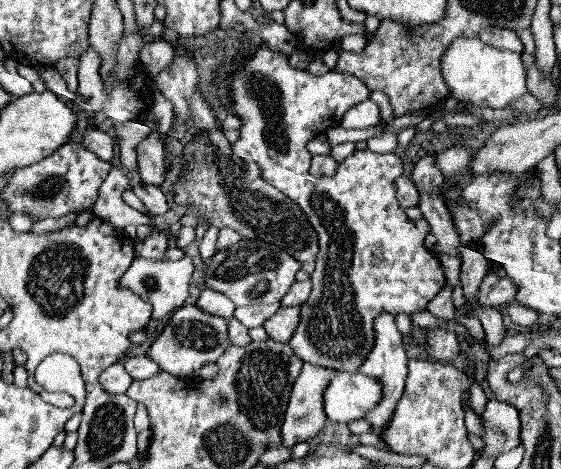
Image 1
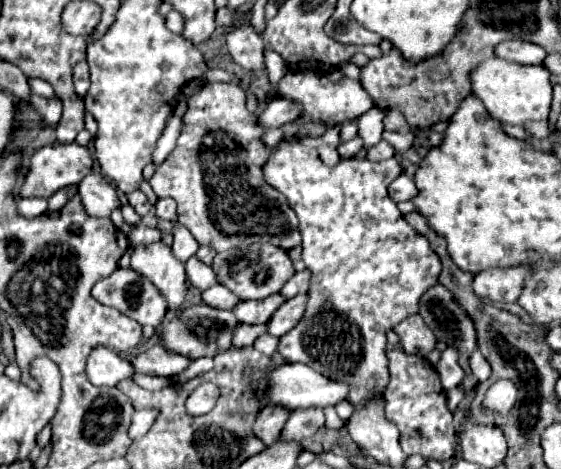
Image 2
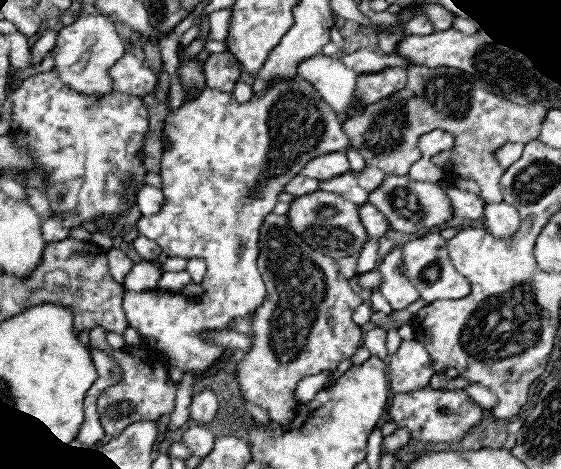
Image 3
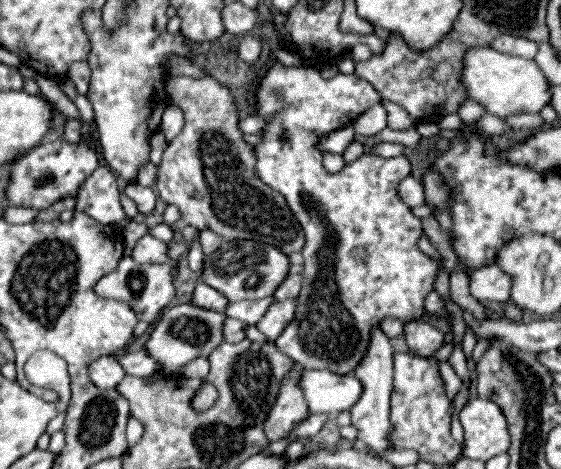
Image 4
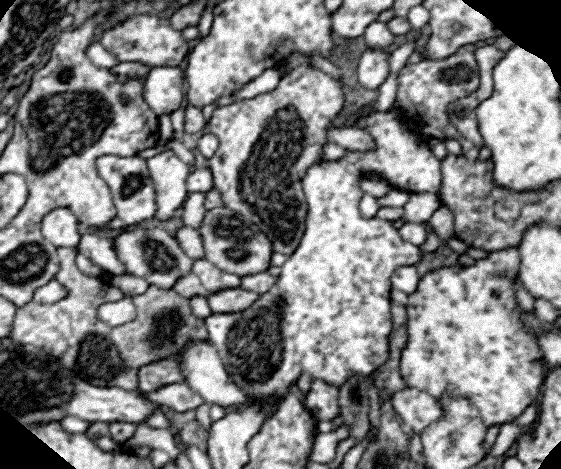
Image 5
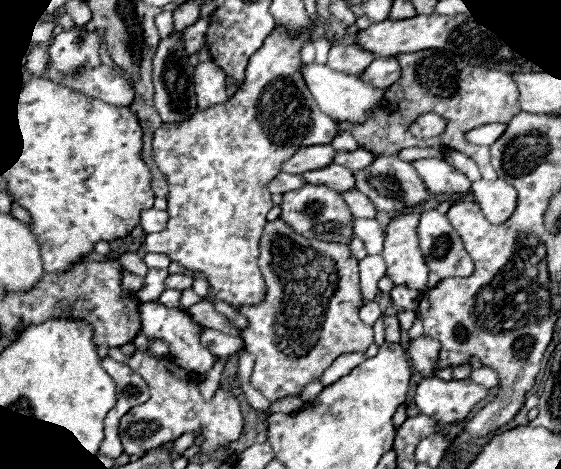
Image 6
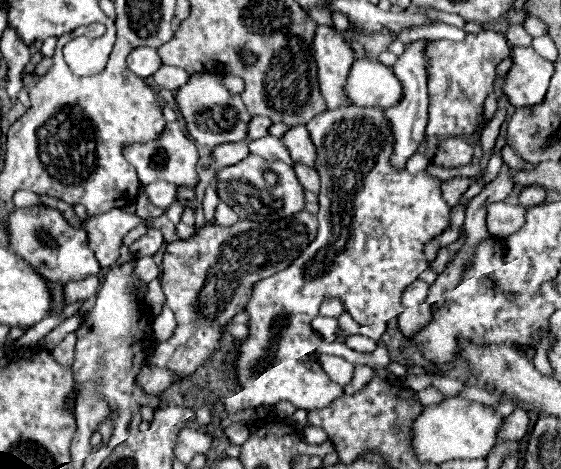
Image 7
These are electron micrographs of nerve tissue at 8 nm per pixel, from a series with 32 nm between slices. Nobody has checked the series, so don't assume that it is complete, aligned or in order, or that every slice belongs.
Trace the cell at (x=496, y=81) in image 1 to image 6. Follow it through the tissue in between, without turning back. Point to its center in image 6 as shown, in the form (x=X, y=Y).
(x=6, y=247)

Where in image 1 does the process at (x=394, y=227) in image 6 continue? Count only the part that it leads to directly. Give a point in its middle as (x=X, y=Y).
(x=153, y=248)

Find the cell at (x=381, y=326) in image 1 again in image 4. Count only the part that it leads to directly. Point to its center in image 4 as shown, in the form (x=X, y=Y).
(x=370, y=415)

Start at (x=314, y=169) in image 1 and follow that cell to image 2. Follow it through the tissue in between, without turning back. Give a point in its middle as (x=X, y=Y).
(x=329, y=155)

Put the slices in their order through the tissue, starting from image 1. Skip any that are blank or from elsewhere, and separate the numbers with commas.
1, 7, 4, 3, 5, 2, 6

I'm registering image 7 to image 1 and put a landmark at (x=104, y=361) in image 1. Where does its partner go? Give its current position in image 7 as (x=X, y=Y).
(x=129, y=76)

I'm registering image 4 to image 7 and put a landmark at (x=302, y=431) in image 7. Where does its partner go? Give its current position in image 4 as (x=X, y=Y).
(x=349, y=52)

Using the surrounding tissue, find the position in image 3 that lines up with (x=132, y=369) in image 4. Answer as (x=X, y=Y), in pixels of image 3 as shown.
(x=479, y=206)

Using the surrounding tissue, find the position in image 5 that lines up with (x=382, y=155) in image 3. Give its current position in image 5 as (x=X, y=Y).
(x=172, y=304)

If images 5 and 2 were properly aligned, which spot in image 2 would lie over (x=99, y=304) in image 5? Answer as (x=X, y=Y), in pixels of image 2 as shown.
(x=184, y=403)

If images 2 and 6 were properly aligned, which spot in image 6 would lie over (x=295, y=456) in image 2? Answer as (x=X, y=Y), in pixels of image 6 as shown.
(x=371, y=32)

